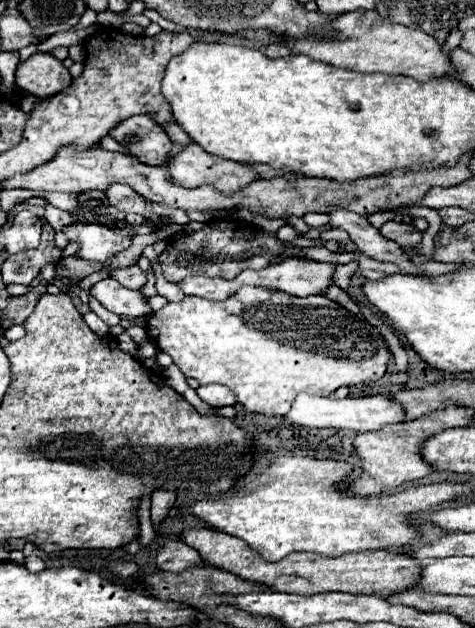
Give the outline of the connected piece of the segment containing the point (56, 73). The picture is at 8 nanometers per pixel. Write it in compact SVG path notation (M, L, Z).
M34 53L28 61L20 63L16 71L16 85L38 99L48 99L64 91L70 83L70 71L50 53Z

